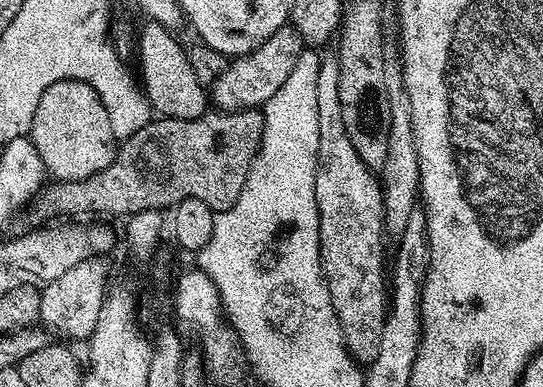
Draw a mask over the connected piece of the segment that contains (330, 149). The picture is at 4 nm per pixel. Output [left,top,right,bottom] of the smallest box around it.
[315,61,389,364]

